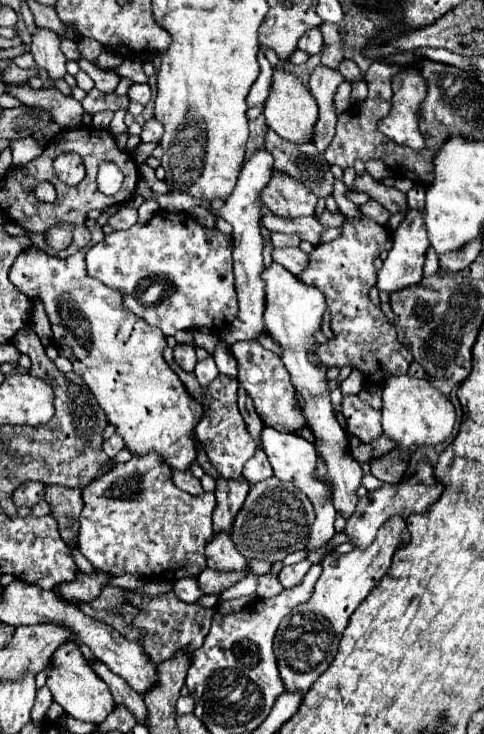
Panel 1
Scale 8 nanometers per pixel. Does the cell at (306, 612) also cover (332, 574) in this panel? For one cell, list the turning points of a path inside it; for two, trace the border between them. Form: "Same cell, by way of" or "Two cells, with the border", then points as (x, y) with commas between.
Same cell, by way of (321, 591)

